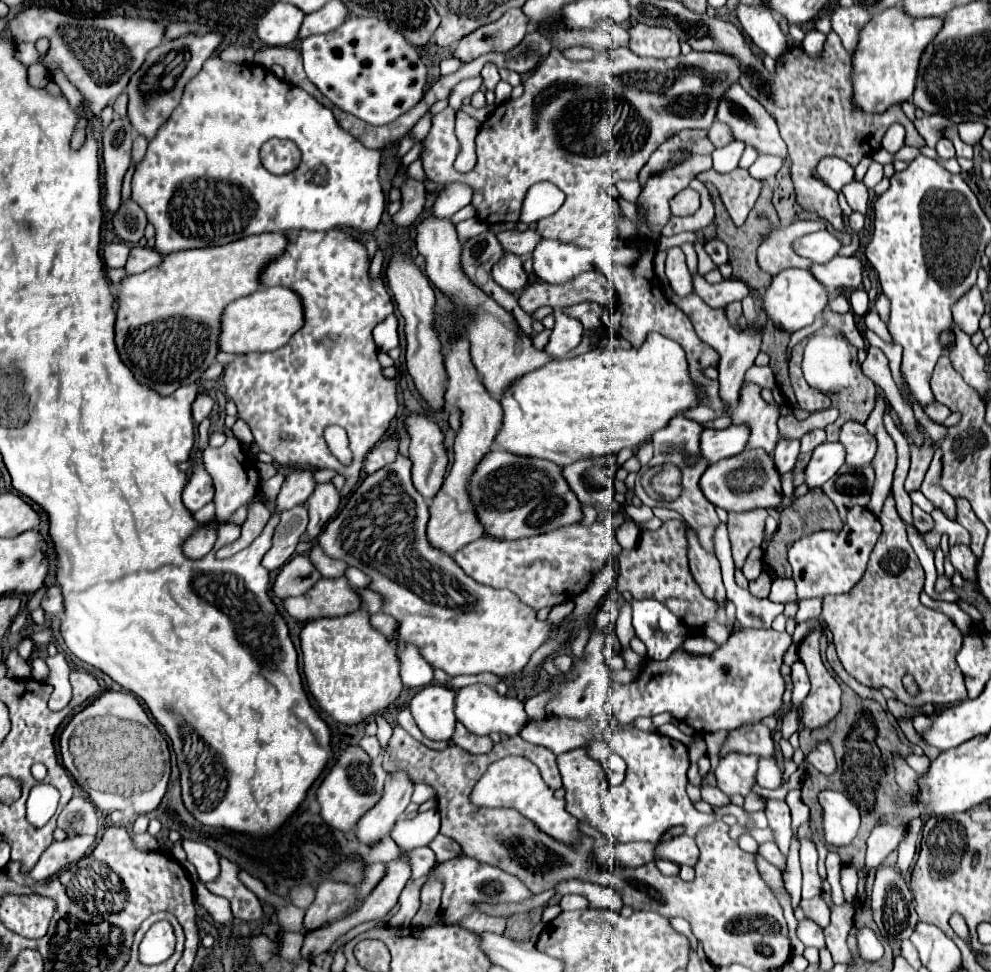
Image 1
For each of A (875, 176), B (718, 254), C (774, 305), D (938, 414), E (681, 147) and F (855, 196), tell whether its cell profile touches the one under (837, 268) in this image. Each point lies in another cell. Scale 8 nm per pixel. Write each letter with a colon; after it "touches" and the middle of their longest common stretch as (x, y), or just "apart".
A: apart
B: apart
C: touches (818, 280)
D: apart
E: apart
F: apart

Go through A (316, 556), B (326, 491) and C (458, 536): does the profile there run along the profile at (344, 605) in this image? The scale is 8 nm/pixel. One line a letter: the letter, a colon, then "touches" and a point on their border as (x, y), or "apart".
A: touches (332, 578)
B: apart
C: apart

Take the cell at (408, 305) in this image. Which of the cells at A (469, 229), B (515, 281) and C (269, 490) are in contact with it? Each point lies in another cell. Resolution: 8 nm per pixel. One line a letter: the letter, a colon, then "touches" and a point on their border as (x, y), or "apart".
A: apart
B: apart
C: apart

